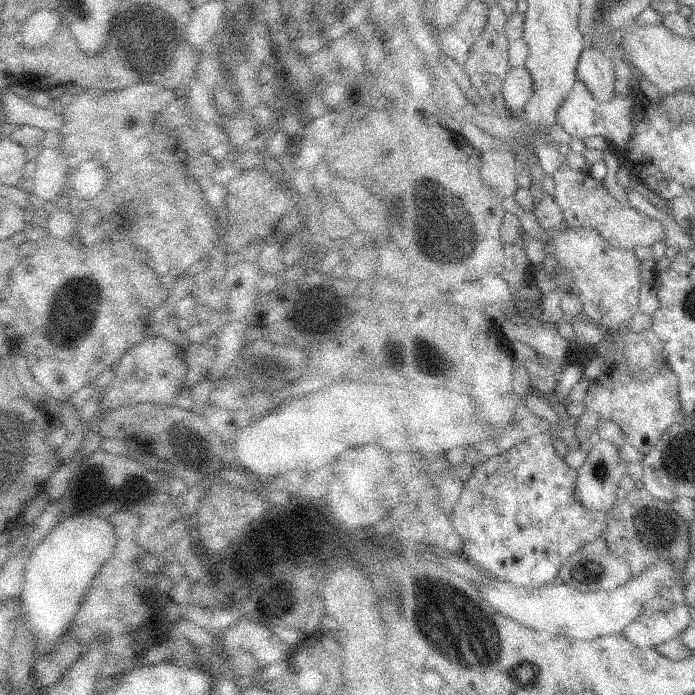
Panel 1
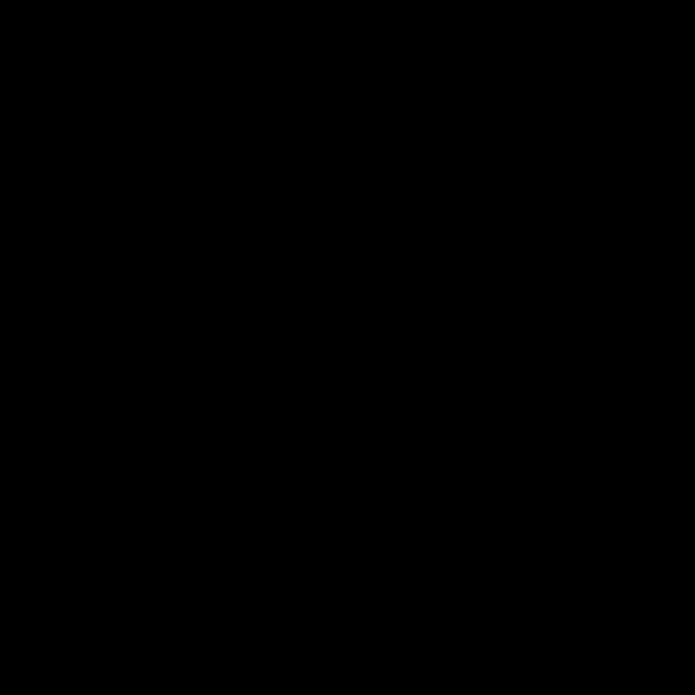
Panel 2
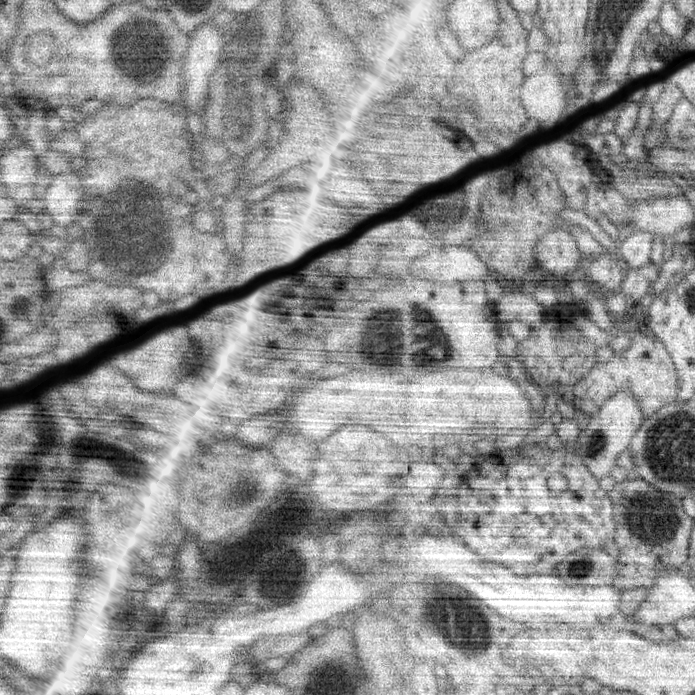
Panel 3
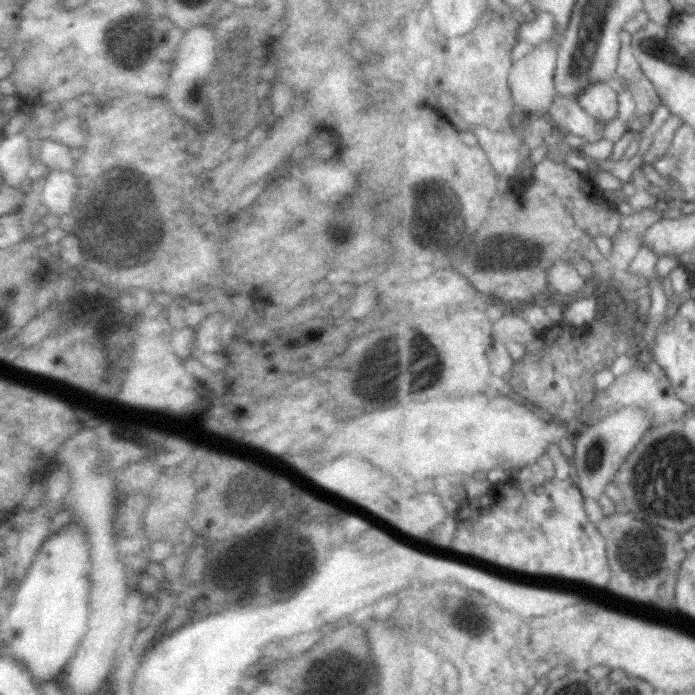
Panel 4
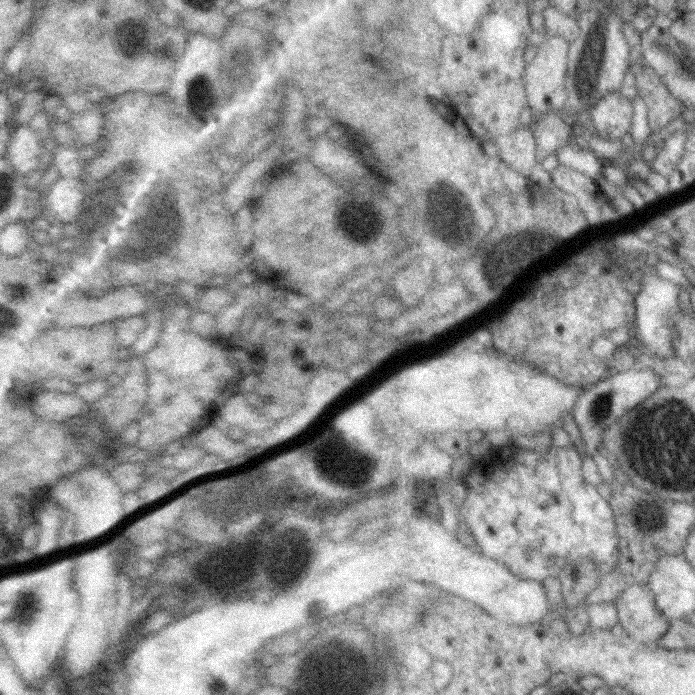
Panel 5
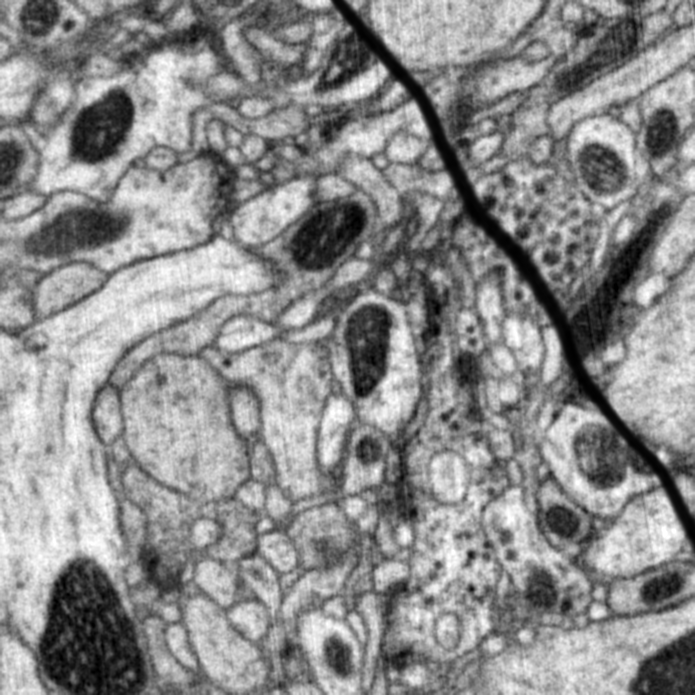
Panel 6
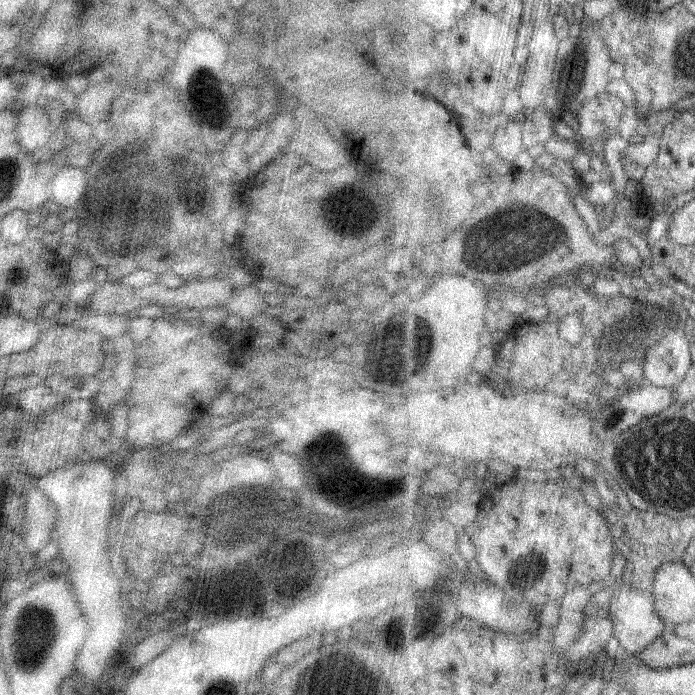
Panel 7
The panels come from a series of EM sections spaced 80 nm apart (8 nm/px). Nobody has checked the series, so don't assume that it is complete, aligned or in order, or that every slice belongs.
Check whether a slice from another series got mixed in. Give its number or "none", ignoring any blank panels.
6

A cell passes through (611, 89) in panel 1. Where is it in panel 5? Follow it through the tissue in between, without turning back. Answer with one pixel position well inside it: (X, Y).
(612, 116)

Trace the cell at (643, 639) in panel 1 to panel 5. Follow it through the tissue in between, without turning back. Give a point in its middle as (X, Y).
(680, 591)

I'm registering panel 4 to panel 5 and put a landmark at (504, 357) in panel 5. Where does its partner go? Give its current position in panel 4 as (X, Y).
(509, 397)

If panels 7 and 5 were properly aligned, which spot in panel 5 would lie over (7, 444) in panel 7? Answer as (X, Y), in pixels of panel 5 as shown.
(16, 447)

